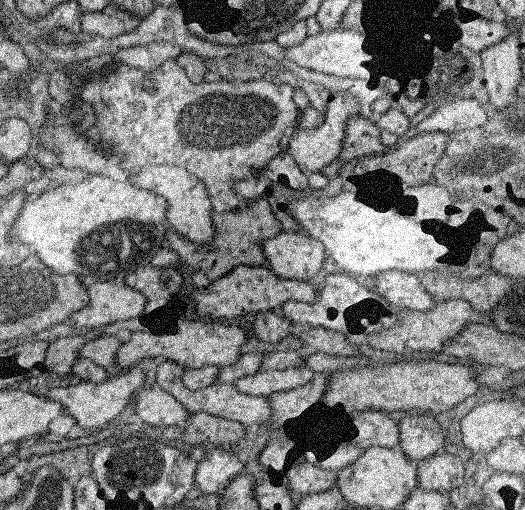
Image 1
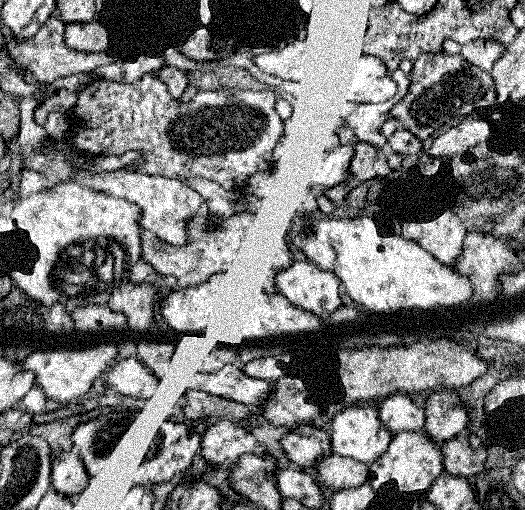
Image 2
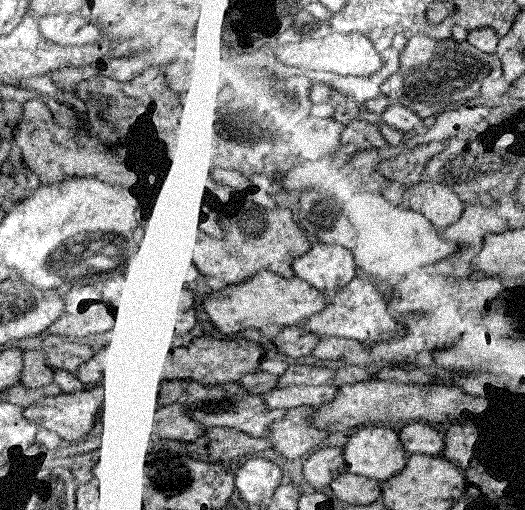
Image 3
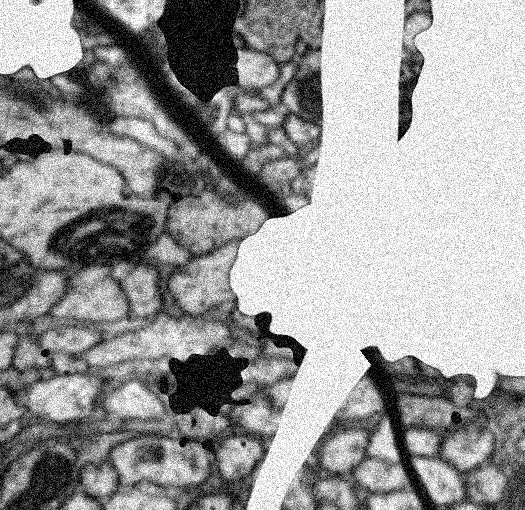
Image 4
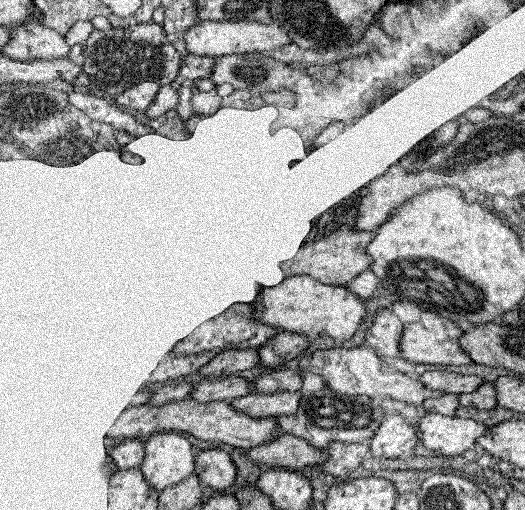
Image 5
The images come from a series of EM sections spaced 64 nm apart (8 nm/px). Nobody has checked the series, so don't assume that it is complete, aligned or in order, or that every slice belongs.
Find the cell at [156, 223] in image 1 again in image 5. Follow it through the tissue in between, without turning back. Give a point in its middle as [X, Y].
[484, 253]

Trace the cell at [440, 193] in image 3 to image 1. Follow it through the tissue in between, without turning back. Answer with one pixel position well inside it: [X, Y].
[431, 204]

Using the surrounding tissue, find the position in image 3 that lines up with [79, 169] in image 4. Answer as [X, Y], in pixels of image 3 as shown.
[92, 191]

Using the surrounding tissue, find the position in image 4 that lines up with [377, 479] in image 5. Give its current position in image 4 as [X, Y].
[145, 444]

